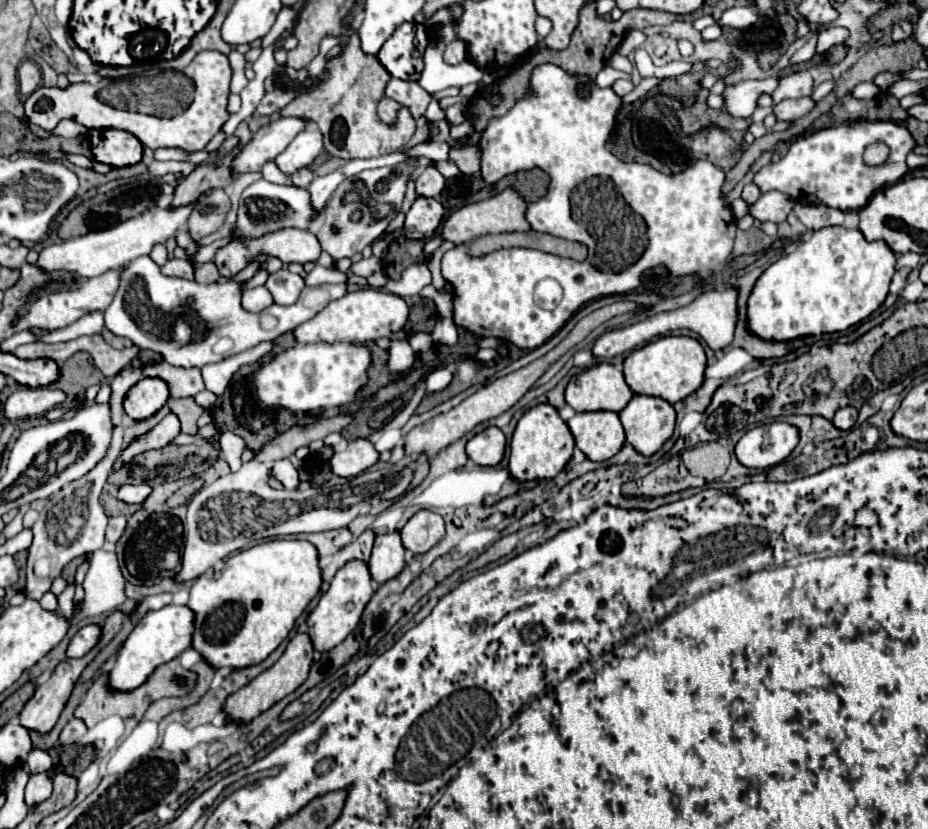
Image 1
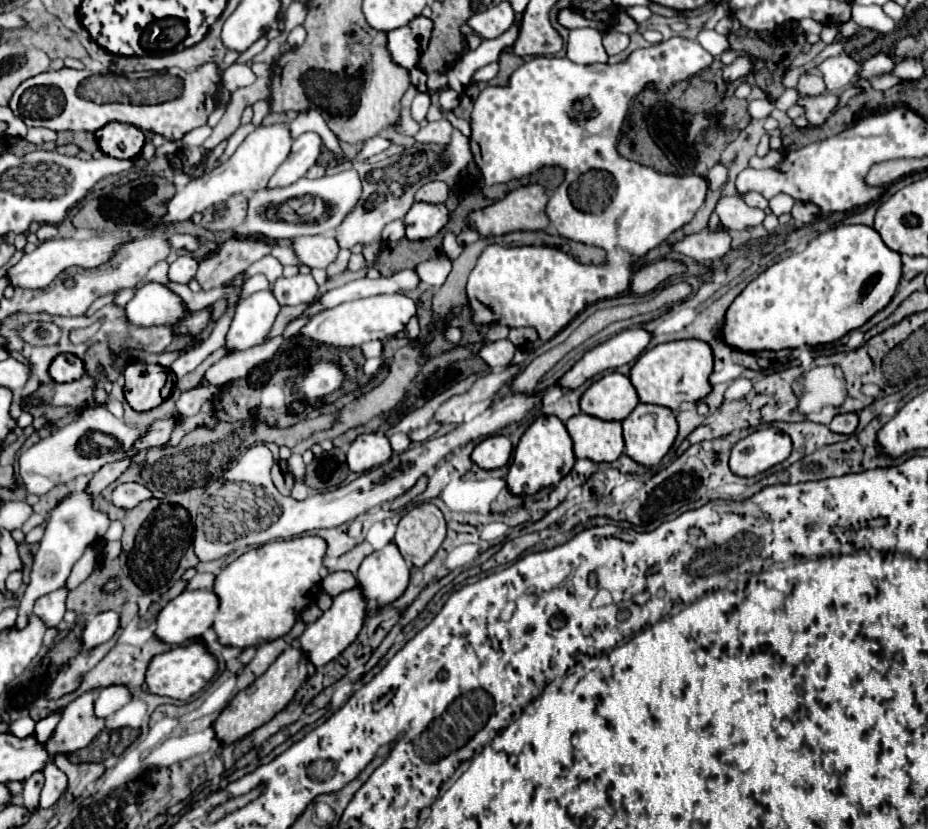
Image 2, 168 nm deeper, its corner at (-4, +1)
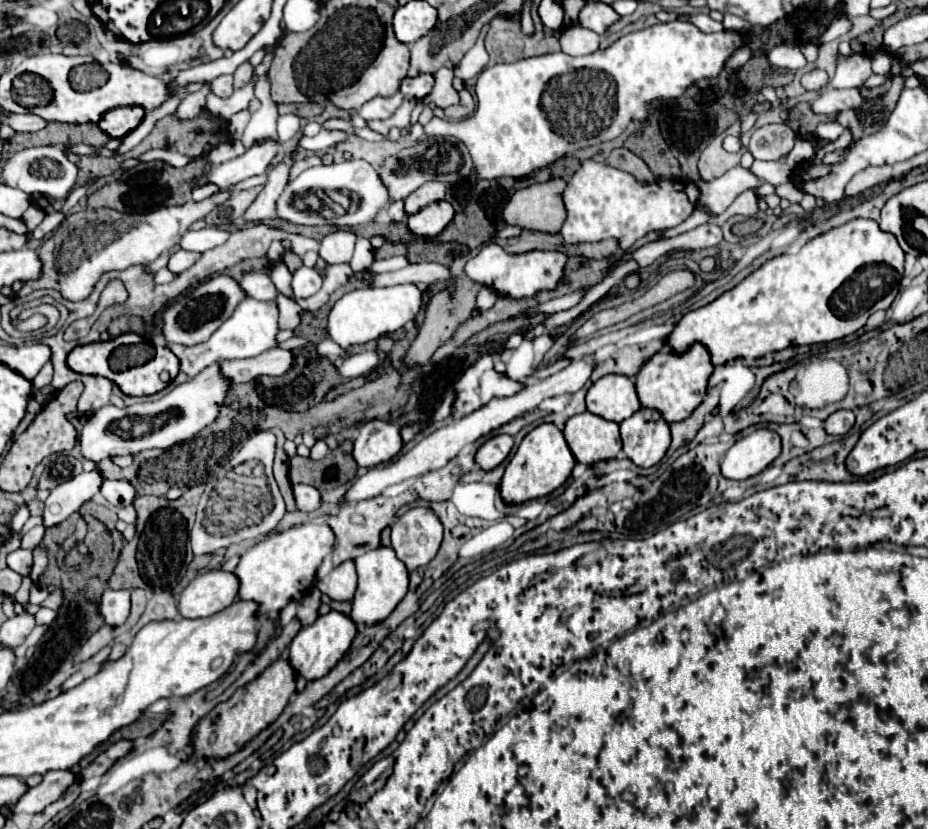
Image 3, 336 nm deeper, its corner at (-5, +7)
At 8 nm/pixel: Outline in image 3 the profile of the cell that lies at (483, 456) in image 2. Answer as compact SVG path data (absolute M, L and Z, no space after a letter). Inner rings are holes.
M497 434L497 436L489 438L485 444L481 444L481 448L475 454L475 462L483 470L493 470L509 456L511 448L513 448L513 436Z

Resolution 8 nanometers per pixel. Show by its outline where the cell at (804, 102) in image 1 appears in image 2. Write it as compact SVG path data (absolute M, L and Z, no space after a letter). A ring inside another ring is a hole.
M820 94L820 96L814 96L814 98L808 98L808 100L802 100L800 104L804 104L806 108L806 118L810 122L810 126L820 126L828 120L828 116L834 112L834 108L838 106L838 96L836 94Z

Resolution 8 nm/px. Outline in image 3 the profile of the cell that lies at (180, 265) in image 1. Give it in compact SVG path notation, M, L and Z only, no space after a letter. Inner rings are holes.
M177 250L175 254L171 254L171 260L169 260L169 270L171 272L185 272L187 268L191 268L195 262L197 262L197 258L199 258L201 254L197 254L197 252L187 252L187 250Z

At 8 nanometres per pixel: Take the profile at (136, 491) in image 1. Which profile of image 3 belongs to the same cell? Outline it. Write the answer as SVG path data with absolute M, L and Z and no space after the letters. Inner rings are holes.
M105 480L101 486L101 496L115 508L131 506L135 500L135 488L127 480Z

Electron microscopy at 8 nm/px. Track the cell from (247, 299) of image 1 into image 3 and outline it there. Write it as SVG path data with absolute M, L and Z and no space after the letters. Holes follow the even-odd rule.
M243 298L235 312L217 328L217 332L201 344L195 346L182 346L179 344L168 343L161 333L152 336L154 345L169 348L181 362L181 372L187 374L187 378L195 378L199 372L203 372L207 366L221 358L251 358L261 354L263 350L269 350L275 346L275 334L279 332L277 328L277 302L275 300L255 300L255 298Z

